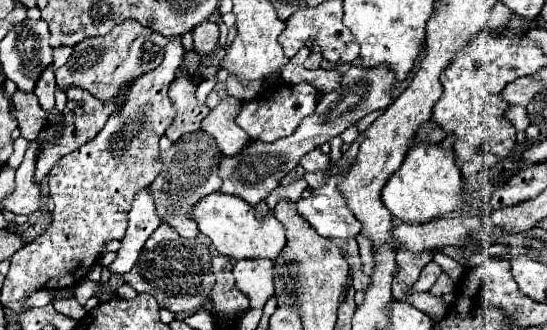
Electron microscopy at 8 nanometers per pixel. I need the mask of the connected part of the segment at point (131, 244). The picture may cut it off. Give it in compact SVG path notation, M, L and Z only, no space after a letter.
M143 188L133 200L133 208L129 212L129 226L127 226L125 236L121 238L121 248L117 252L117 258L109 266L111 272L113 274L131 272L145 240L157 228L159 228L159 218L155 214L155 204L153 204L147 188Z

